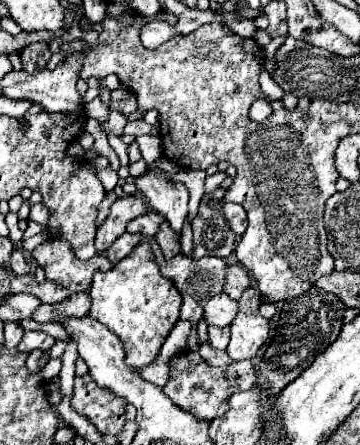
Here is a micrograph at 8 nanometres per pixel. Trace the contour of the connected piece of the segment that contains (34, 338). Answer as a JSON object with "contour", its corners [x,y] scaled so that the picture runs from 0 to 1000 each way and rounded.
{"contour":[[[94,742],[94,746],[67,746],[67,760],[56,764],[50,787],[56,787],[56,791],[83,791],[83,787],[94,787],[94,782],[133,787],[150,769],[156,769],[156,764],[150,764],[144,755],[133,755],[128,746],[106,746],[106,742]]]}

